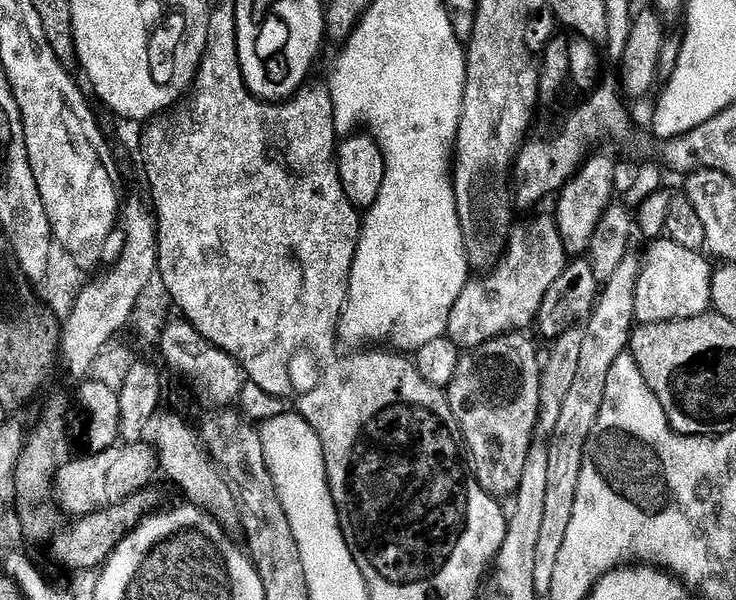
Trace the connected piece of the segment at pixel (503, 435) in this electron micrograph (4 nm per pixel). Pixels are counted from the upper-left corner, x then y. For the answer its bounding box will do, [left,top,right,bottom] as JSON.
[445,332,542,500]

